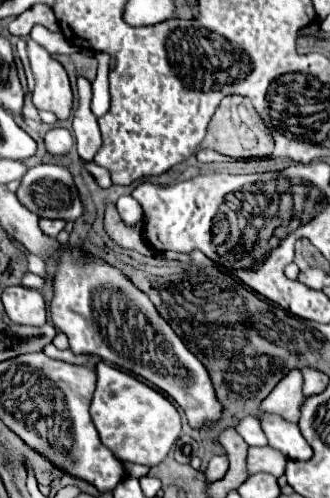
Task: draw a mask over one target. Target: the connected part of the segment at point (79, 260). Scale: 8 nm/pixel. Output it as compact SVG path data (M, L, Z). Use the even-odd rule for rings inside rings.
M79 249L73 253L67 253L63 257L63 279L55 279L55 297L51 301L51 321L57 329L61 329L69 337L69 345L73 353L93 353L99 355L105 363L123 367L149 383L157 385L161 391L165 391L169 397L173 397L183 409L189 419L189 425L195 429L201 429L205 423L217 421L221 415L221 405L215 397L215 391L211 387L211 379L207 375L207 369L203 363L185 347L185 343L173 333L169 323L155 311L153 303L145 293L141 293L133 283L115 267L87 259L81 255Z

